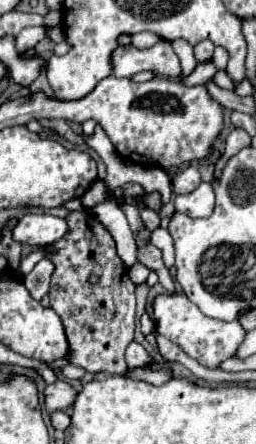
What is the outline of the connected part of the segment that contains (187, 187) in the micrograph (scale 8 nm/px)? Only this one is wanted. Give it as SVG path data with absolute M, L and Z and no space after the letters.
M188 166L176 174L176 178L172 180L172 190L174 194L190 194L198 188L198 184L200 184L200 172Z

